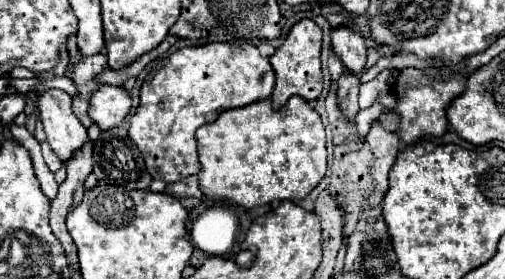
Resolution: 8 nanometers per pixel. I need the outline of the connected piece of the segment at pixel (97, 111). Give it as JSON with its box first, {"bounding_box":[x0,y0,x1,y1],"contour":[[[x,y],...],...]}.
{"bounding_box":[88,84,130,130],"contour":[[[98,84],[98,90],[90,98],[88,116],[100,126],[100,130],[108,130],[122,124],[124,116],[130,112],[130,106],[130,94],[122,86]]]}

